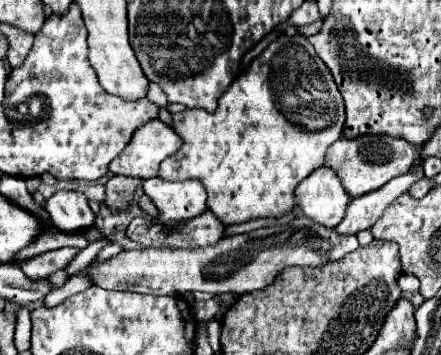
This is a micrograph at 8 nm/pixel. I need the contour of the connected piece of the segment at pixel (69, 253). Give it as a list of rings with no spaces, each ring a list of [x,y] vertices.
[[[59,248],[59,250],[51,250],[51,252],[45,252],[41,256],[35,256],[35,258],[29,258],[29,260],[23,260],[21,262],[21,270],[29,276],[29,278],[49,278],[53,272],[57,272],[59,268],[65,268],[73,256],[77,254],[75,248]]]

